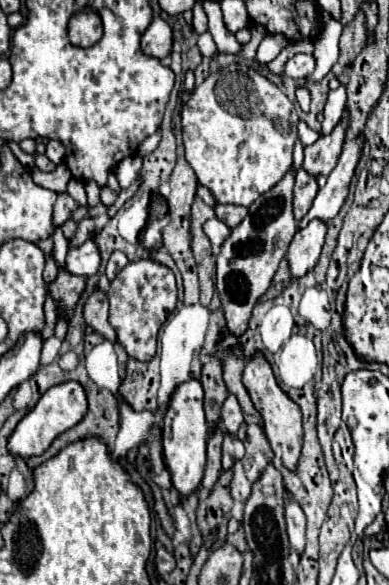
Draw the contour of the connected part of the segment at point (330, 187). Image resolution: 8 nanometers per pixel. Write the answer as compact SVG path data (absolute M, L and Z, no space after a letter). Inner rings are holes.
M361 134L345 140L341 158L339 158L337 166L331 170L331 174L327 176L325 186L319 188L317 198L313 200L311 210L305 214L305 218L299 224L301 228L307 226L307 222L313 220L313 218L319 218L323 222L329 222L331 218L337 216L337 212L341 210L341 206L343 206L343 202L347 198L349 184L351 184L351 178L355 174L355 166L357 166L357 162L361 158L363 142L365 140L363 140Z

